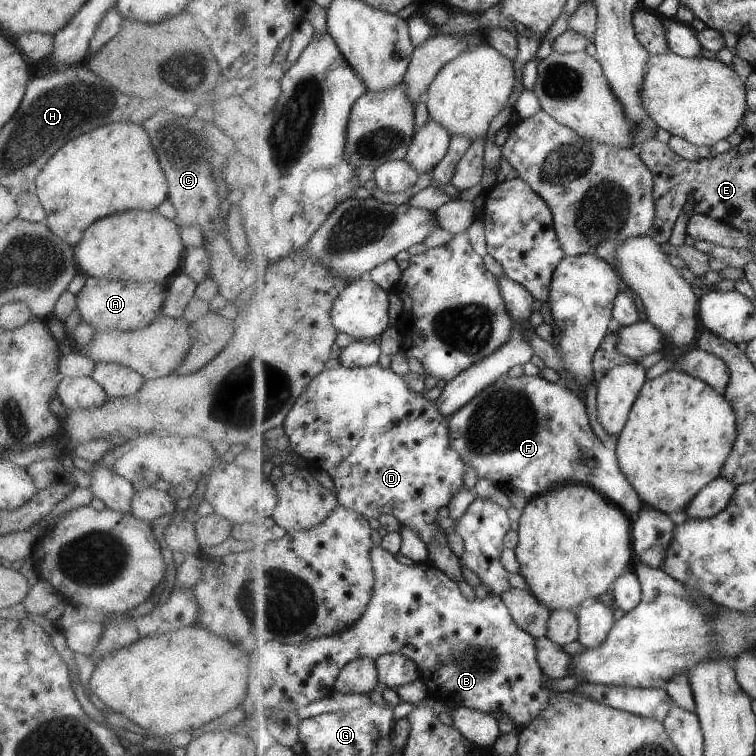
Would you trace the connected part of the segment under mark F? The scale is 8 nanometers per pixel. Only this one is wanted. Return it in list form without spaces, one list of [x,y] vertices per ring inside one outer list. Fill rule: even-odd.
[[[503,375],[497,383],[450,415],[449,420],[452,447],[463,457],[467,466],[476,468],[479,478],[488,479],[503,492],[517,489],[532,497],[545,494],[563,483],[590,484],[611,502],[617,503],[632,521],[639,518],[644,503],[642,496],[622,471],[617,453],[607,448],[593,432],[583,398],[563,382],[552,383],[539,375],[516,378]]]

